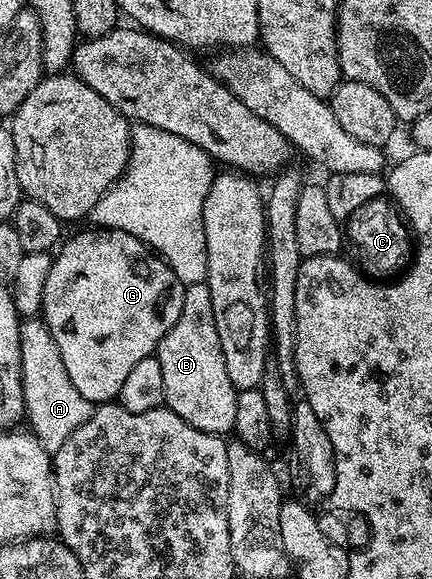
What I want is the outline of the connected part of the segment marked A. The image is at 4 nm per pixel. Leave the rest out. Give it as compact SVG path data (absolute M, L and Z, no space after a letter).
M25 317L20 324L22 336L22 392L24 393L24 412L30 432L46 448L46 452L54 455L86 420L90 420L94 403L86 400L78 388L74 388L70 380L70 372L66 372L66 364L62 364L62 352L58 352L58 344L54 344L54 336L50 336L50 328L43 317Z

